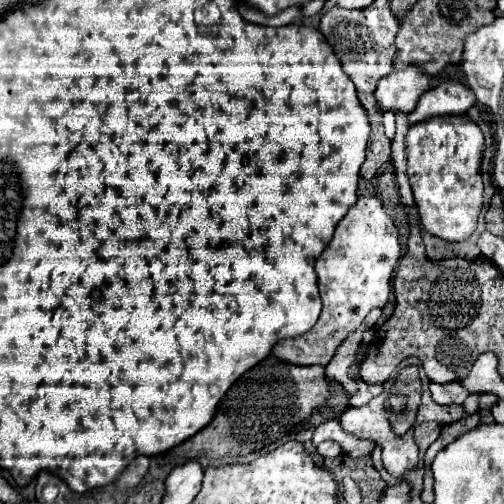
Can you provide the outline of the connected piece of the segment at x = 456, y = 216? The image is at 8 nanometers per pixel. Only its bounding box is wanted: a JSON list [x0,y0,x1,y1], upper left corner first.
[406,114,484,242]

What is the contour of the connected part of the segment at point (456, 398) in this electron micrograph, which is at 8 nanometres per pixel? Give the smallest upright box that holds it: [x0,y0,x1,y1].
[430,382,468,404]

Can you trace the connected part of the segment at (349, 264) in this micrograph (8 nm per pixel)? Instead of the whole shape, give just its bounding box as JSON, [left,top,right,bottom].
[274,196,400,366]

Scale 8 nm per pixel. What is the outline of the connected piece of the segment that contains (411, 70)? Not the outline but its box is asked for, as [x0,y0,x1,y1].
[376,64,432,112]

